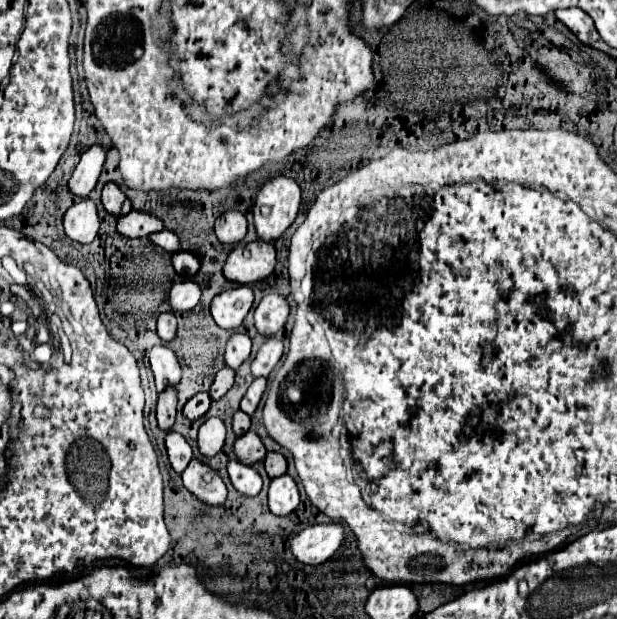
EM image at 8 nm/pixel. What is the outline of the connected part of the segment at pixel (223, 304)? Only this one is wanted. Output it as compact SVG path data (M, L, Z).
M238 285L218 293L210 303L210 311L220 327L234 329L244 321L246 313L252 307L252 301L254 301L252 289L248 285Z

